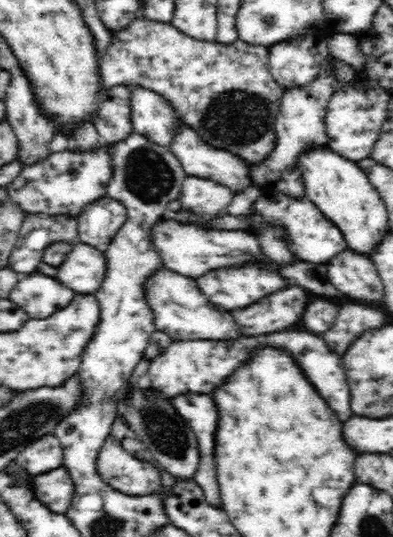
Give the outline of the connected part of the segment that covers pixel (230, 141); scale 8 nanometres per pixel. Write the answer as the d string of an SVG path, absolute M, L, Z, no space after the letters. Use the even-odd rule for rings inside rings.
M139 17L133 22L130 22L124 29L114 31L111 44L101 50L99 55L99 73L101 73L101 85L103 85L103 92L120 85L135 85L141 88L147 88L149 91L154 91L174 106L178 116L182 119L187 127L190 127L198 136L199 139L206 142L213 148L219 150L229 150L231 154L236 154L248 164L257 164L261 160L265 160L269 156L269 152L273 152L275 148L275 140L277 136L275 133L275 122L279 112L281 100L283 98L284 88L277 83L269 71L268 48L259 45L253 45L237 39L233 44L223 44L219 41L205 41L195 40L182 32L179 32L171 23L162 23L149 20L147 18Z

